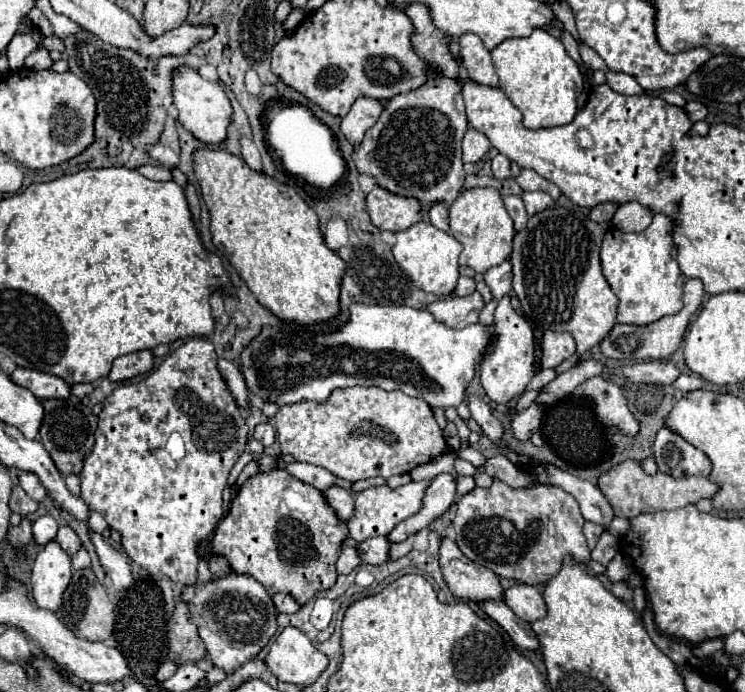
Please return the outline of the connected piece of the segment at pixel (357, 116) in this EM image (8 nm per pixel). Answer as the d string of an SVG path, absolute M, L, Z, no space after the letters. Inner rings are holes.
M357 98L349 114L341 120L341 132L353 146L359 146L363 140L363 134L377 122L381 112L383 112L383 106L377 98Z

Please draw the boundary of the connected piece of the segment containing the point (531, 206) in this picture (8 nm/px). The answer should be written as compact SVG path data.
M523 192L523 202L525 202L525 208L527 208L527 214L533 216L545 208L551 208L553 206L553 200L549 194L545 192Z

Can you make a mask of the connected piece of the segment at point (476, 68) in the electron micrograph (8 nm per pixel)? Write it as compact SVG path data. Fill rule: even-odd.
M461 34L459 46L461 46L461 62L463 62L469 78L479 84L497 86L499 78L497 78L493 60L491 60L489 50L481 42L481 38L475 34Z

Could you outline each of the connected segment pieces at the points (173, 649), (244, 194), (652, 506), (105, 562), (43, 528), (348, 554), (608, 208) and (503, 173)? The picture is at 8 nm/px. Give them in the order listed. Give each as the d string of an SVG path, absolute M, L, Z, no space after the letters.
M179 598L169 624L169 654L177 654L179 664L197 662L205 656L205 646L197 628L187 620L187 606Z
M197 148L193 152L193 170L211 214L213 244L231 262L255 298L287 322L315 324L333 318L339 312L339 284L345 272L345 262L325 246L317 214L297 190L273 176L251 170L239 156L229 154L227 150Z
M635 460L623 462L621 466L617 466L617 470L607 470L605 474L601 474L601 478L597 480L597 488L605 494L605 498L613 506L615 516L621 516L621 518L633 518L641 512L683 508L687 504L695 504L701 498L713 498L719 492L719 486L705 476L673 478L673 476L663 474L663 472L649 476L643 472L641 464Z
M89 530L89 540L93 542L95 550L97 550L97 556L99 556L99 562L105 570L105 574L111 578L113 582L113 588L123 588L123 590L129 590L133 588L135 584L135 578L133 578L133 572L131 572L131 566L129 566L129 558L125 554L121 554L117 548L113 548L101 534L97 532L91 532Z
M41 516L39 520L35 520L35 524L33 524L33 536L35 536L37 544L47 544L49 540L45 540L45 538L49 536L49 532L51 534L57 532L57 522L55 522L53 516Z
M345 546L337 560L337 574L351 574L359 564L361 564L361 558L357 554L357 548Z
M599 204L599 206L595 206L595 208L591 210L591 216L589 216L589 218L591 218L593 222L609 222L609 220L613 218L615 210L617 210L615 204Z
M497 154L493 160L491 160L491 166L493 166L493 176L497 178L497 180L507 180L507 178L511 178L511 160L507 158L507 156L503 156L503 154Z

